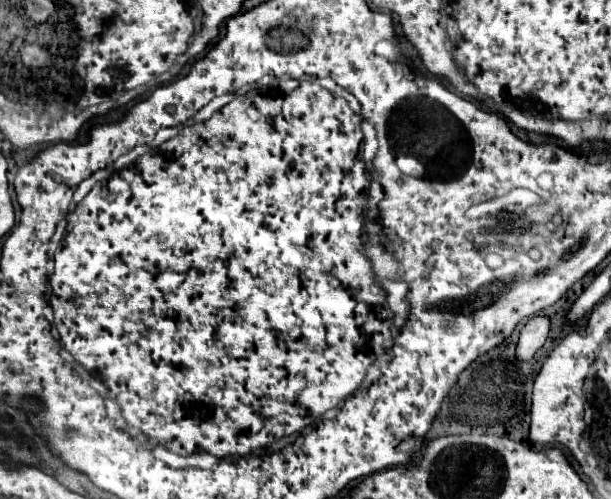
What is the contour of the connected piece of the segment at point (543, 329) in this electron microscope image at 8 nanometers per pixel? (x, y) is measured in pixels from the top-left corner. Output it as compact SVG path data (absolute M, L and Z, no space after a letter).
M534 315L520 331L518 341L518 359L532 359L532 355L544 345L550 331L550 319L542 315Z

